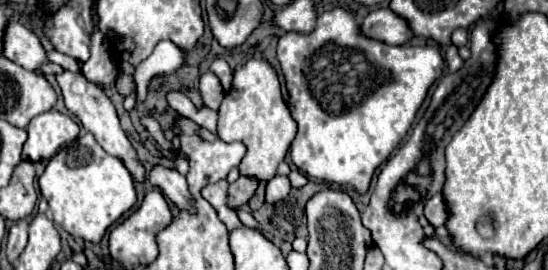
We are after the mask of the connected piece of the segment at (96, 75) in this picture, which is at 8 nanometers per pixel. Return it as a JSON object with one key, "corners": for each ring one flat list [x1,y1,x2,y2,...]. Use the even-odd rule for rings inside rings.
{"corners":[[100,30,92,32,90,60,86,64,82,64,82,74,98,86,106,86,118,78,118,68,116,68,112,50,110,50,110,42,108,42,106,34]]}

